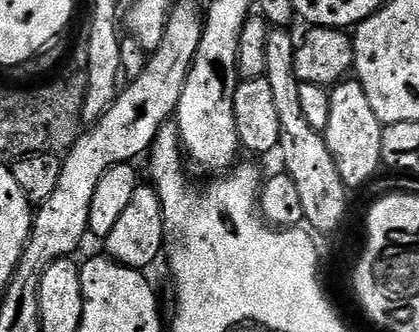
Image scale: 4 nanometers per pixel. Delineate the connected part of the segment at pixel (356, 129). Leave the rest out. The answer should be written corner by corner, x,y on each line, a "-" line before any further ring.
343,80
330,90
332,116
328,116
326,147
336,160
336,172
347,188
362,186
377,176
382,165
382,128
384,123
372,112
372,103
357,80

